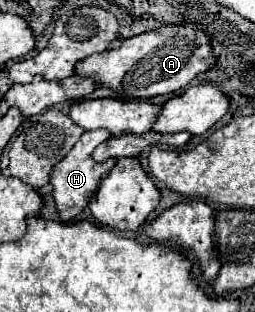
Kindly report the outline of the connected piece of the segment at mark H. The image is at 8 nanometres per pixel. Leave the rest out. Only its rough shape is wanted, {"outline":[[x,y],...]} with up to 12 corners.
{"outline":[[84,133],[52,169],[50,185],[60,221],[90,203],[114,161],[92,151],[110,137]]}

